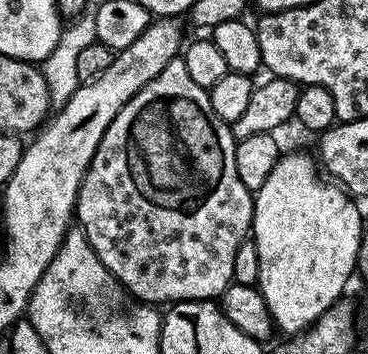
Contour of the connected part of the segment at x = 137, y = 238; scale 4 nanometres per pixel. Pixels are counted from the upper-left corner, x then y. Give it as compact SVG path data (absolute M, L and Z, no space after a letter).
M181 56L172 58L168 67L156 75L156 79L136 91L136 95L132 95L132 99L120 107L120 115L108 123L108 131L104 131L104 139L100 139L100 147L96 147L96 155L92 155L92 163L78 189L76 221L86 232L88 243L96 251L100 263L108 267L108 271L131 298L139 297L139 302L155 307L176 301L214 301L221 298L224 290L234 281L236 251L240 251L242 242L247 240L254 224L254 198L252 190L244 187L244 183L240 183L240 175L236 175L236 136L230 129L233 128L228 122L212 111L208 90L200 87L200 83L195 83L192 75L188 75L188 67Z

